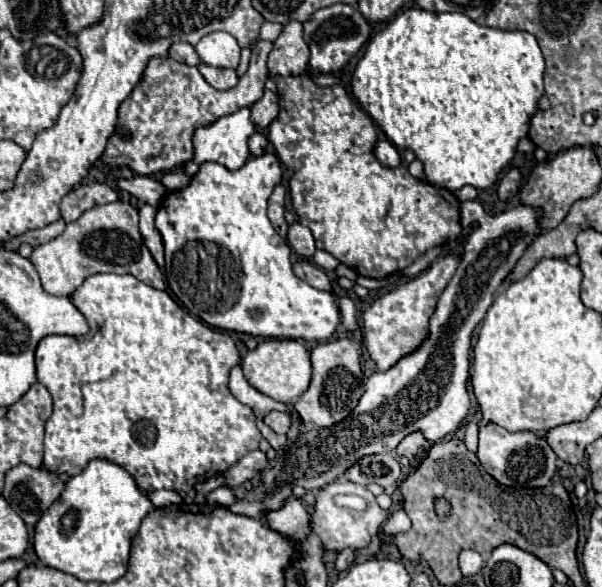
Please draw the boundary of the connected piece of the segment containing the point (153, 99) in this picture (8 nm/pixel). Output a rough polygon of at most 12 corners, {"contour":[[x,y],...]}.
{"contour":[[271,42],[225,92],[153,56],[119,106],[103,162],[157,176],[193,132],[263,96]]}

